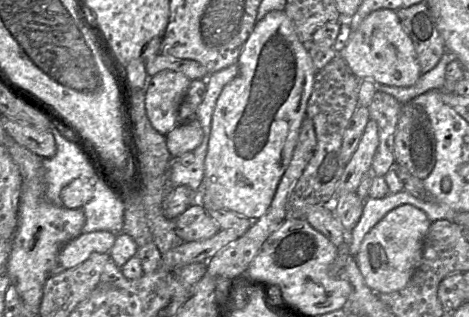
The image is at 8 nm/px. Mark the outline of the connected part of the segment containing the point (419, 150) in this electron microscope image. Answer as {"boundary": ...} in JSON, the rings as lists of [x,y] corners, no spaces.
{"boundary":[[[410,101],[401,106],[401,112],[394,138],[395,166],[399,165],[410,174],[424,180],[432,172],[436,162],[436,140],[424,108]]]}

